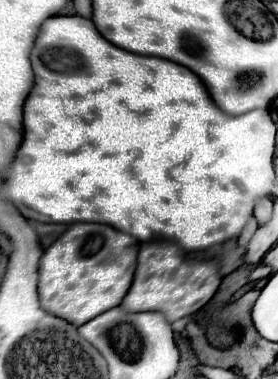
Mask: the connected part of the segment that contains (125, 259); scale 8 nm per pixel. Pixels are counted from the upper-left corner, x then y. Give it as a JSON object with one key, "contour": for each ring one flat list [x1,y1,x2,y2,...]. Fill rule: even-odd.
{"contour":[[73,224,43,254,39,266,41,308,75,326,115,308,131,288,139,240,107,224]]}

